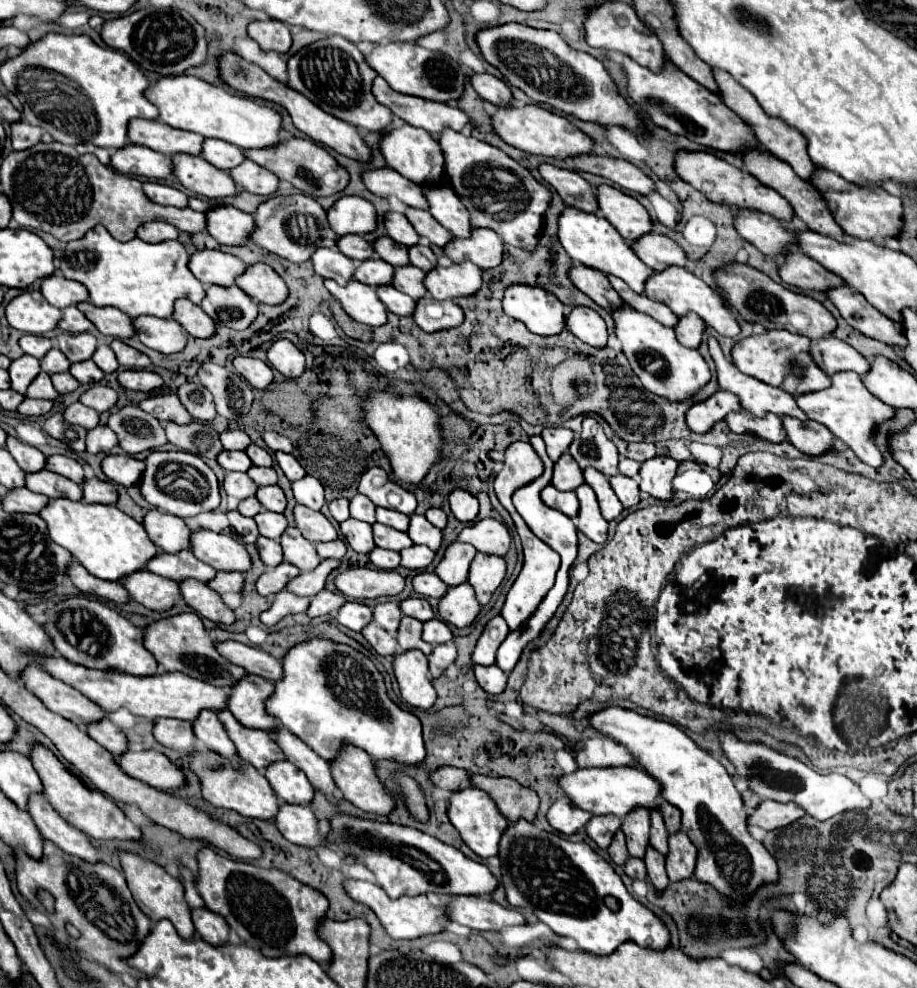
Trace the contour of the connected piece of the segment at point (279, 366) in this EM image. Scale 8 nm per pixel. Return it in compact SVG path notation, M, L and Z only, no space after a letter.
M279 339L267 351L271 367L275 367L283 377L297 379L305 371L305 357L303 353L287 339Z

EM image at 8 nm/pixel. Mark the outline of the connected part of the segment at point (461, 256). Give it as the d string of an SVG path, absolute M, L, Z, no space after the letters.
M473 229L471 239L453 239L443 251L453 263L471 261L487 271L501 265L503 241L491 229Z

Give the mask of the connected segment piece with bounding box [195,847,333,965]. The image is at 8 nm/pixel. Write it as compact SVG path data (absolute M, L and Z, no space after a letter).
M203 847L197 861L199 877L195 887L207 909L219 913L247 947L259 949L265 957L309 955L321 965L331 963L333 951L317 935L319 923L329 909L327 897L297 879L285 879L285 873L277 869L261 869L239 859L223 857L211 847Z

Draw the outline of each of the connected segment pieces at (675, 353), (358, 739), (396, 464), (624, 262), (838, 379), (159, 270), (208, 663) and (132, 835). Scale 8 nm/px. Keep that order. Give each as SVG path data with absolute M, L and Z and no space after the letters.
M623 305L623 309L617 309L611 315L615 319L615 333L623 345L623 353L647 391L667 401L687 401L695 397L711 381L709 365L705 363L701 353L683 347L677 341L673 329L631 309L629 305Z
M311 639L295 645L283 661L285 677L275 683L275 693L267 699L267 713L279 719L279 723L305 741L325 761L335 761L343 745L353 745L367 751L373 759L389 759L403 765L419 765L425 759L425 745L421 737L421 721L399 709L389 697L381 673L369 657L355 651L349 645L331 643L325 639Z
M371 393L363 403L363 409L363 423L367 423L367 427L375 433L381 449L391 459L395 479L405 483L419 483L429 473L431 465L439 459L439 447L443 443L441 431L437 427L437 409L427 405L421 397L395 397L389 393Z
M565 207L565 211L559 215L559 241L563 249L569 253L573 261L579 261L591 269L597 269L605 275L613 275L623 279L635 293L645 293L645 281L655 273L651 267L643 265L643 261L635 255L631 245L619 237L619 231L603 217L585 213L573 207Z
M851 371L835 373L831 377L831 381L833 381L833 385L829 389L823 389L819 393L801 395L797 399L799 409L811 421L825 425L837 439L841 439L847 447L851 447L863 463L867 463L871 467L881 467L883 465L883 453L875 445L873 435L875 435L875 429L879 425L883 425L885 421L895 417L895 409L885 405L883 401L879 401L875 395L871 395L857 373L851 373Z
M97 225L97 227L89 229L85 233L85 237L67 243L59 269L63 271L63 275L67 279L79 281L89 289L89 303L93 303L95 307L107 307L107 305L117 307L133 319L141 317L141 315L153 315L153 317L167 319L173 315L173 303L177 299L185 297L185 299L193 301L195 305L201 305L201 301L205 297L203 283L199 283L195 279L195 275L189 271L187 263L189 263L189 253L185 253L185 247L179 241L163 241L163 243L151 245L151 243L145 243L135 237L133 241L119 243L105 231L103 225Z
M181 613L181 615L151 623L145 629L145 647L155 655L157 663L163 665L165 671L181 671L181 673L187 673L189 677L201 677L203 673L203 681L215 687L231 689L235 681L241 681L243 677L247 677L245 669L229 663L225 657L219 655L219 651L215 649L215 641L209 637L201 619L195 613Z
M35 745L33 749L33 767L39 773L43 787L45 787L45 797L47 801L53 805L53 809L65 819L69 821L73 827L81 829L83 833L87 833L93 839L119 839L119 841L143 841L141 829L125 817L125 813L121 811L121 807L117 807L117 803L113 799L109 799L107 795L103 795L101 791L89 789L79 777L75 777L73 773L69 773L65 769L65 765L43 745Z

